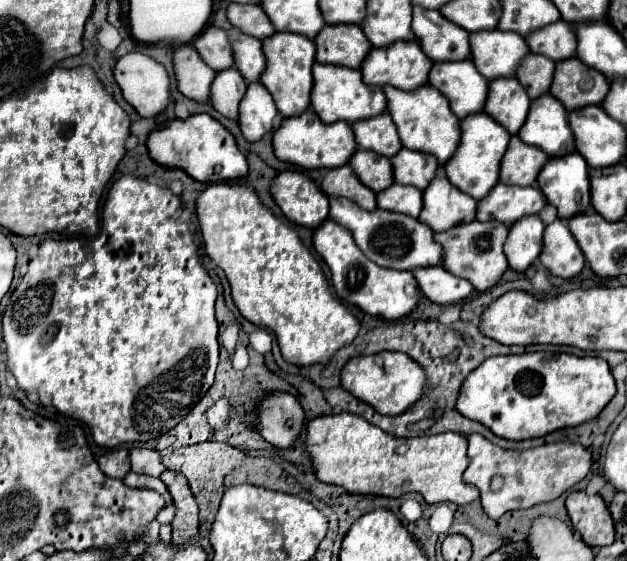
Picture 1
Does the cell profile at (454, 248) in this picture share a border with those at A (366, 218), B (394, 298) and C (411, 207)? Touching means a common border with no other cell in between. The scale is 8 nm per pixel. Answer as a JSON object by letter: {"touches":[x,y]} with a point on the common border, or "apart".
{"A":{"touches":[441,245]},"B":"apart","C":"apart"}

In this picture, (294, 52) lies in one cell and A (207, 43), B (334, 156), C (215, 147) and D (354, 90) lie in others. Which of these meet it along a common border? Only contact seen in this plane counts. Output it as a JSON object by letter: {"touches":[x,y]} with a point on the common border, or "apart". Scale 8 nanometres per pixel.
{"A":"apart","B":{"touches":[297,115]},"C":"apart","D":{"touches":[312,85]}}

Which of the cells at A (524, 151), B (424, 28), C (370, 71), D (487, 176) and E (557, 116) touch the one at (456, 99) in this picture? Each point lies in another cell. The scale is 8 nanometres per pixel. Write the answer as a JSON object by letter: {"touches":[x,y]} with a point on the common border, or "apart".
{"A":"apart","B":{"touches":[453,61]},"C":{"touches":[430,72]},"D":{"touches":[472,114]},"E":"apart"}

